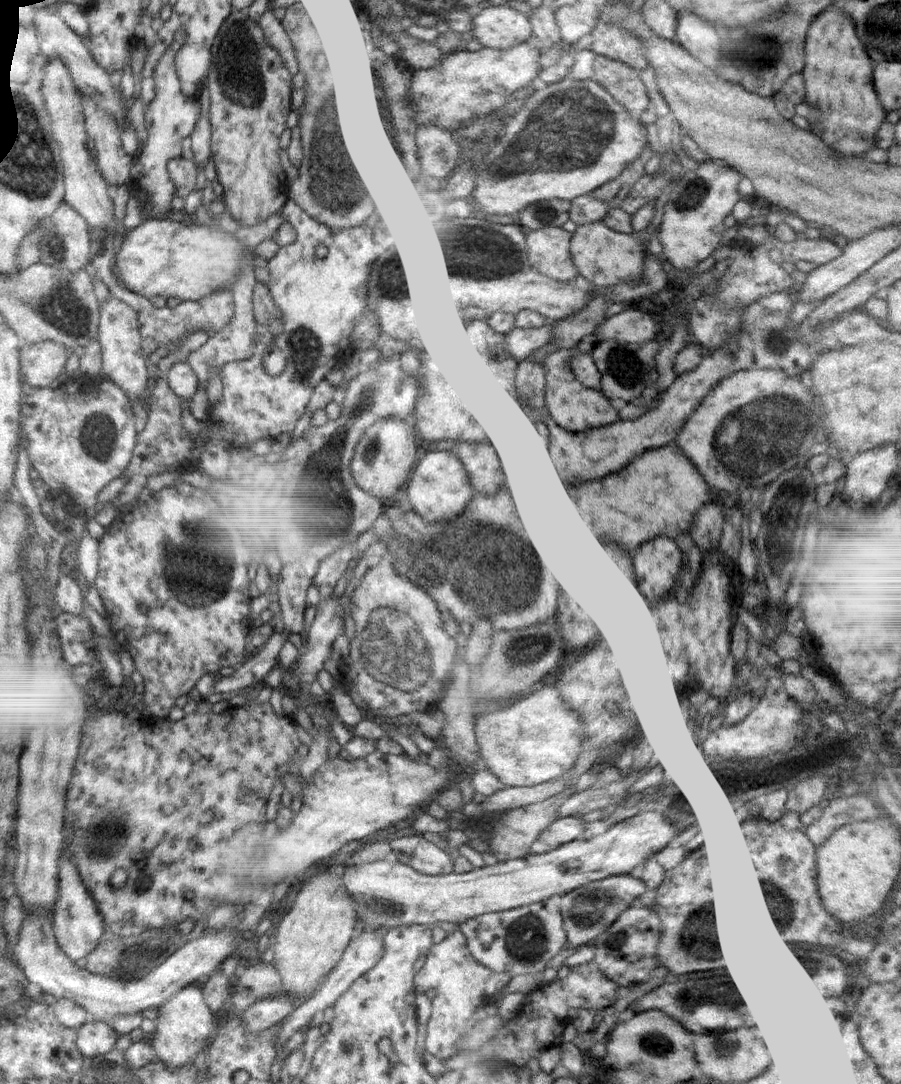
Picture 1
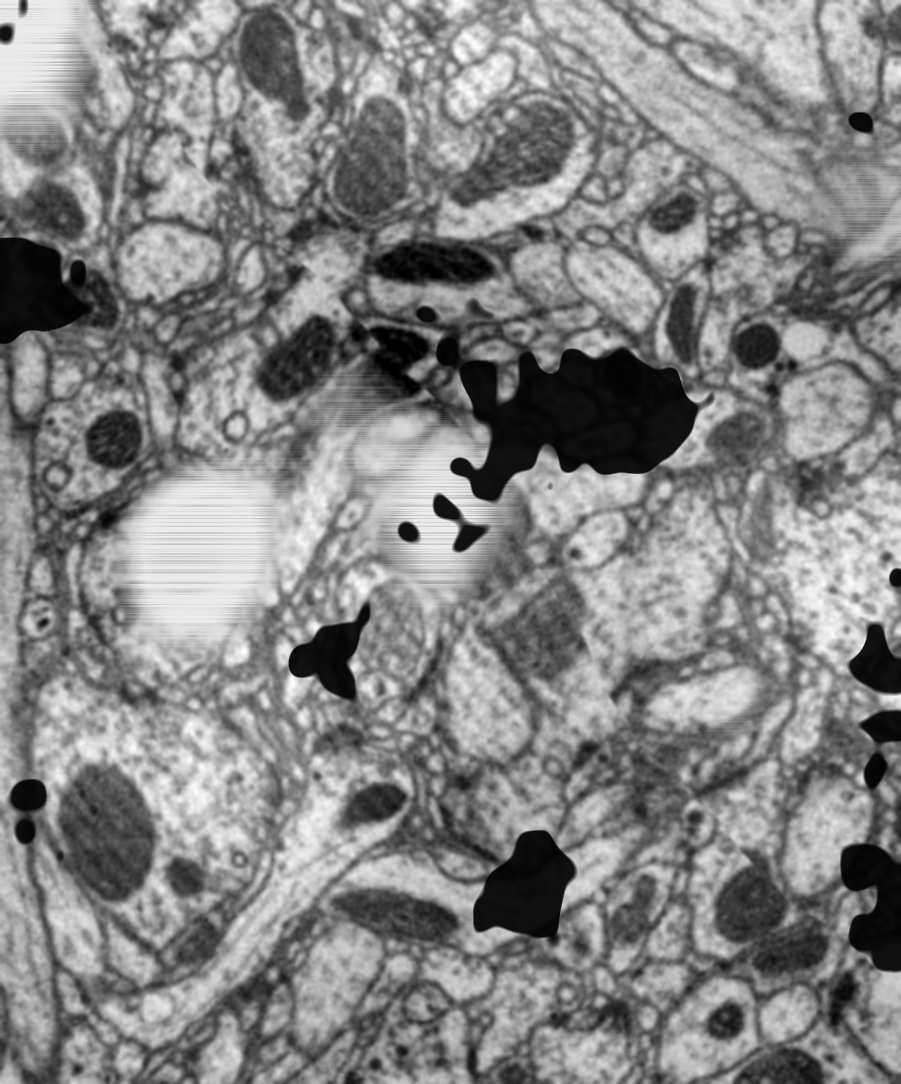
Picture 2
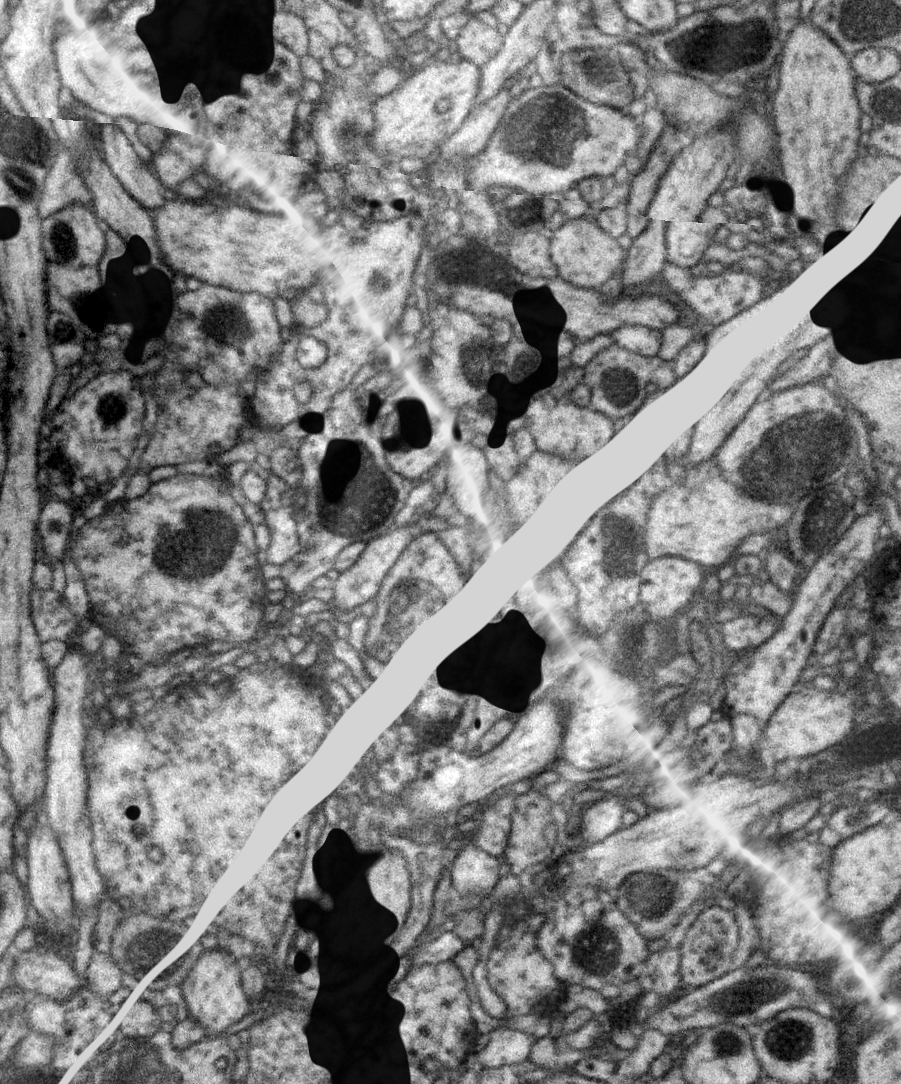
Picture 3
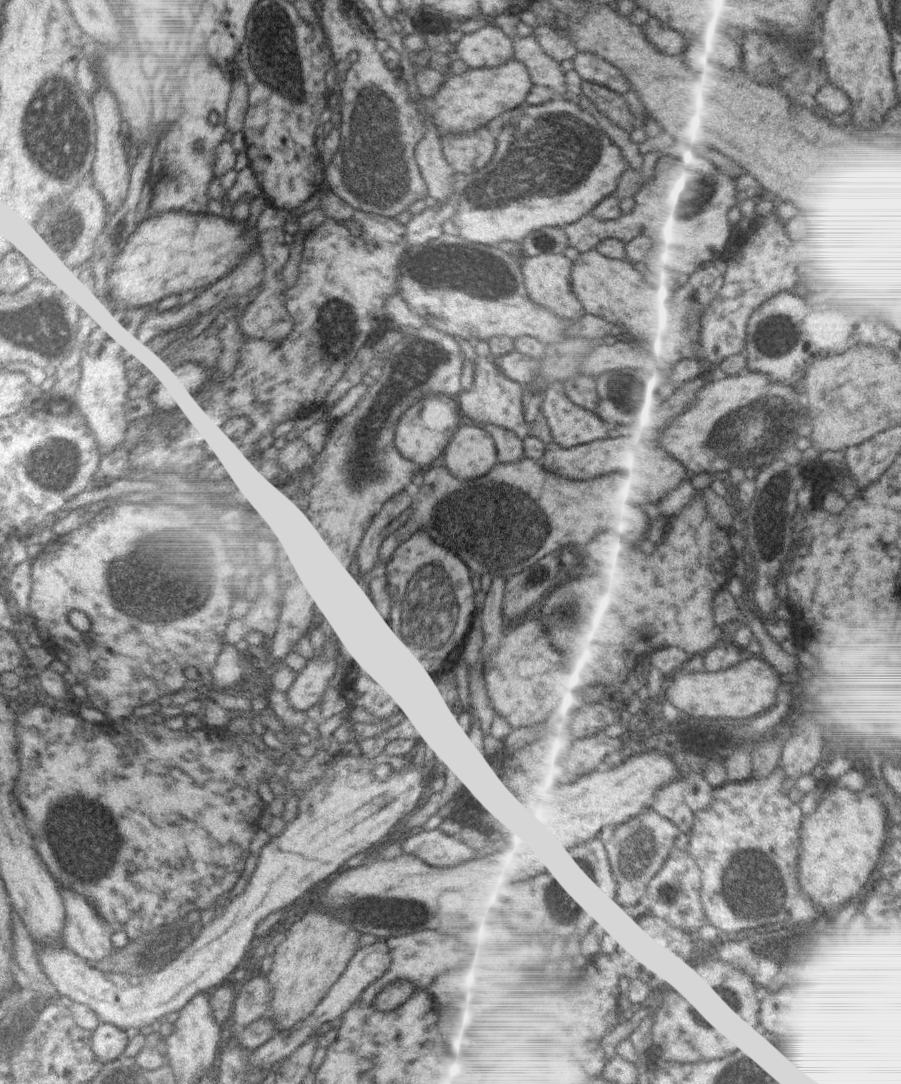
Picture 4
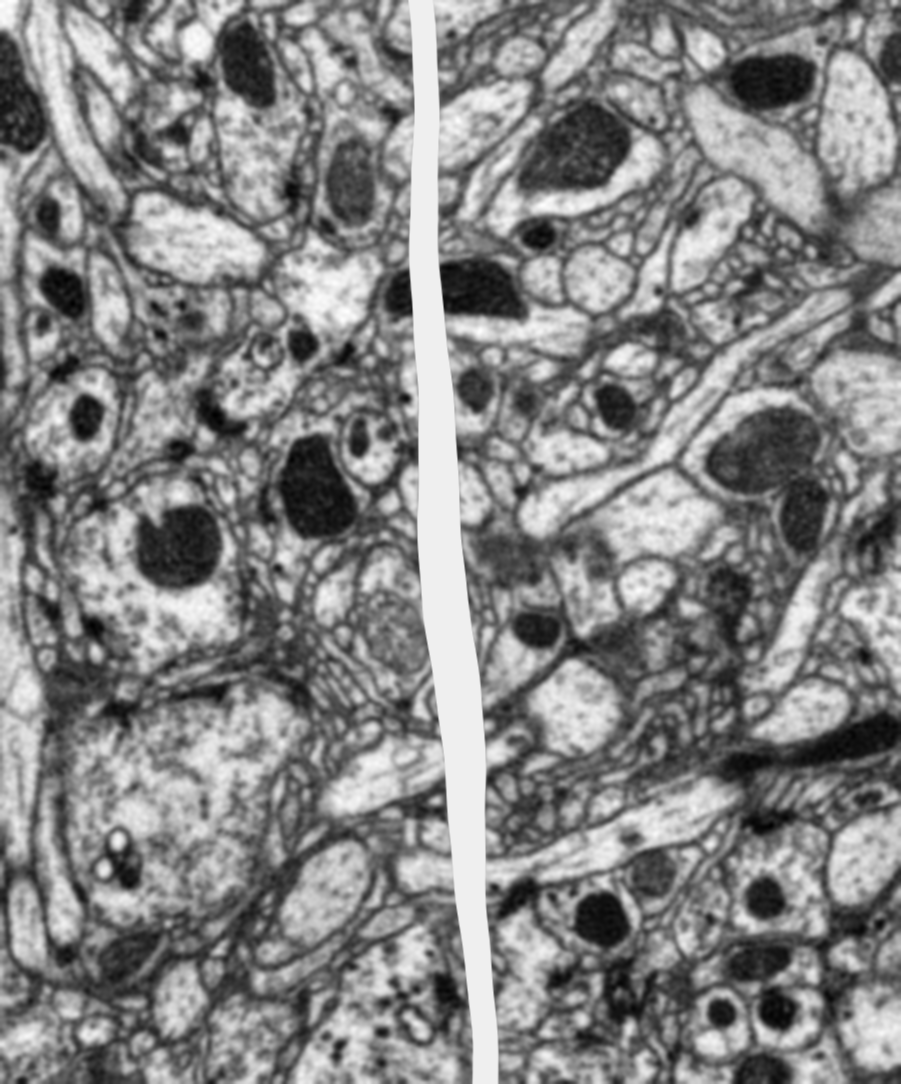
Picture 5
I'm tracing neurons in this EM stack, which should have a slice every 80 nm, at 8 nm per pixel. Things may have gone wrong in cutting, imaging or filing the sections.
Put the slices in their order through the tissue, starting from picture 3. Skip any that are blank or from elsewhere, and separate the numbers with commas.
3, 5, 1, 4, 2

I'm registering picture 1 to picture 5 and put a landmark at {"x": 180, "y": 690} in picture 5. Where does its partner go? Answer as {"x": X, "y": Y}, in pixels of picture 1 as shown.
{"x": 199, "y": 708}

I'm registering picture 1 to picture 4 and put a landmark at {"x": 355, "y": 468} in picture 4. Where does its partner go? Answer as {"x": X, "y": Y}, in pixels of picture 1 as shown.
{"x": 311, "y": 503}

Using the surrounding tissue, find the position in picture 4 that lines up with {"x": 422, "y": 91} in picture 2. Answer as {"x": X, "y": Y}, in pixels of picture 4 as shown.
{"x": 419, "y": 84}

